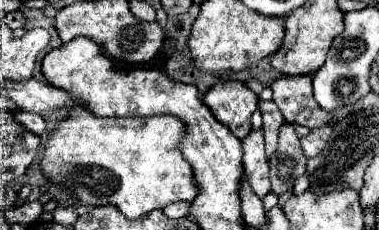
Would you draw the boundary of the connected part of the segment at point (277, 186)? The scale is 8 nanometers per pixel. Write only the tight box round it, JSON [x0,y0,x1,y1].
[270,123,306,195]

